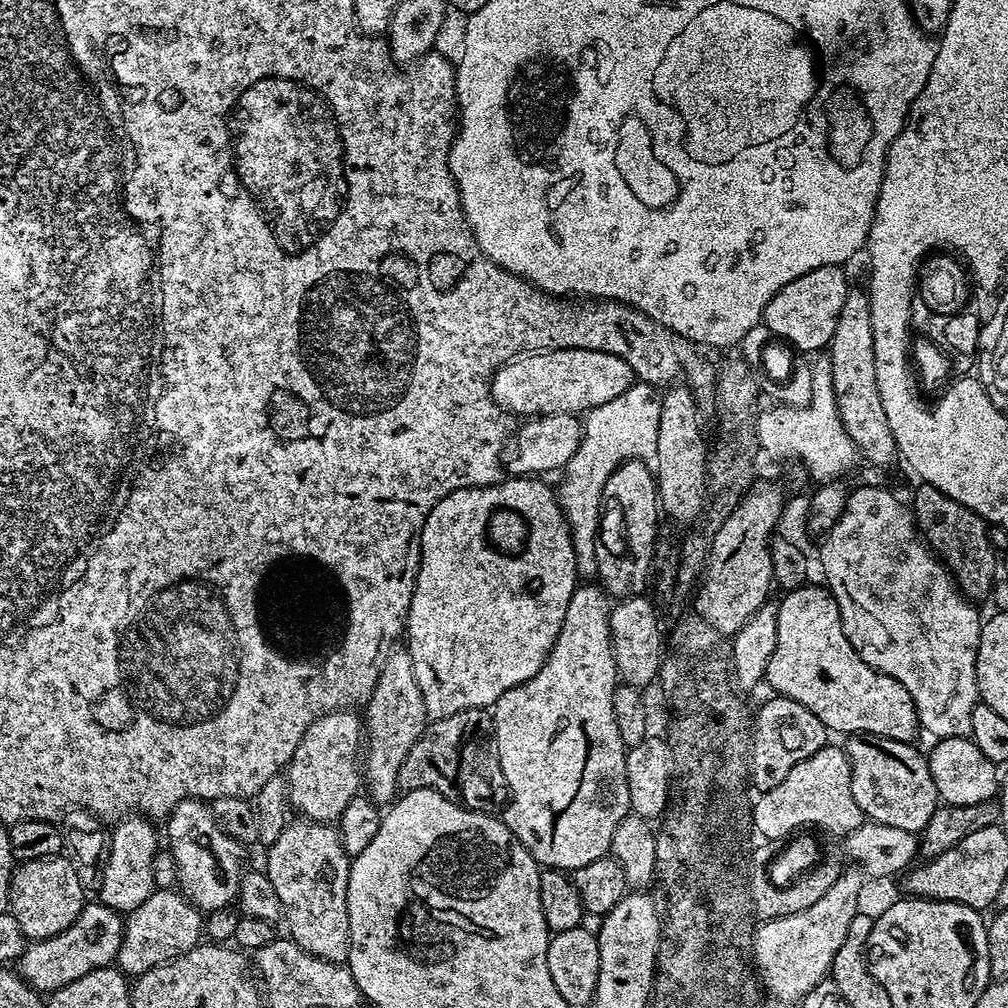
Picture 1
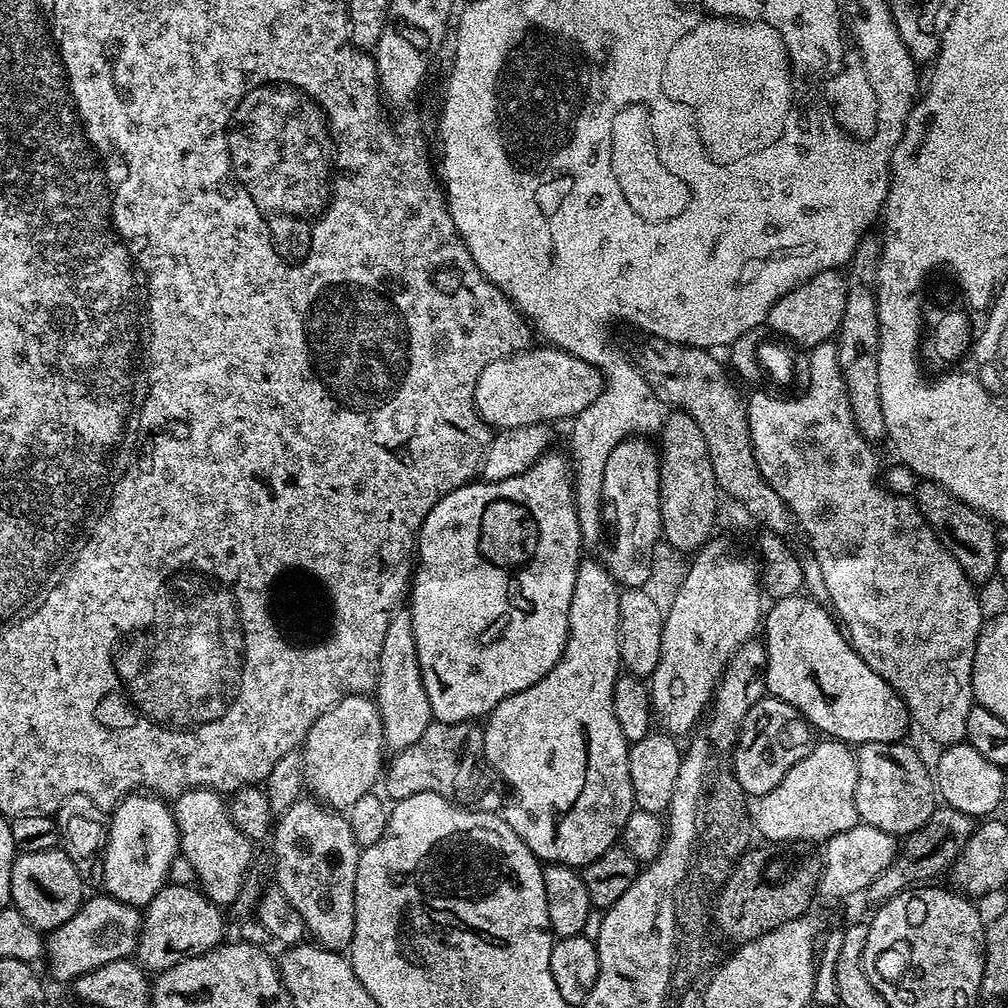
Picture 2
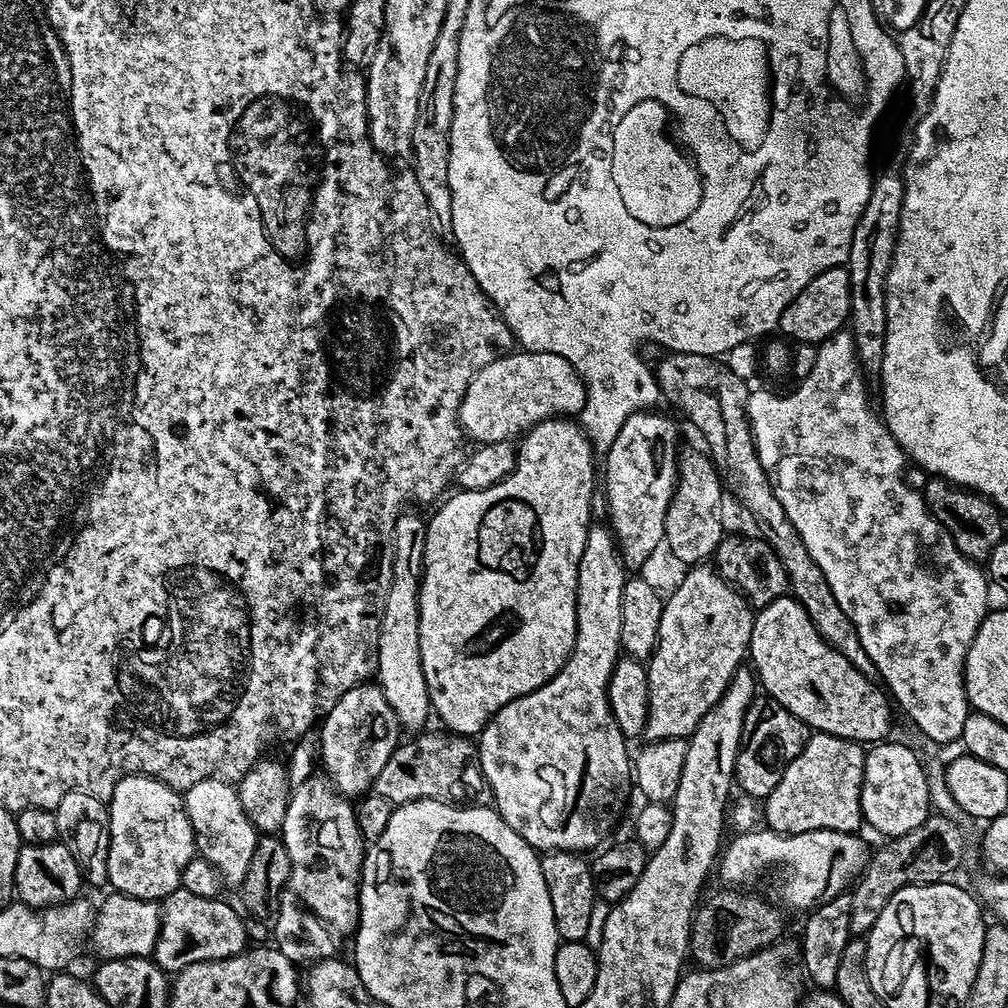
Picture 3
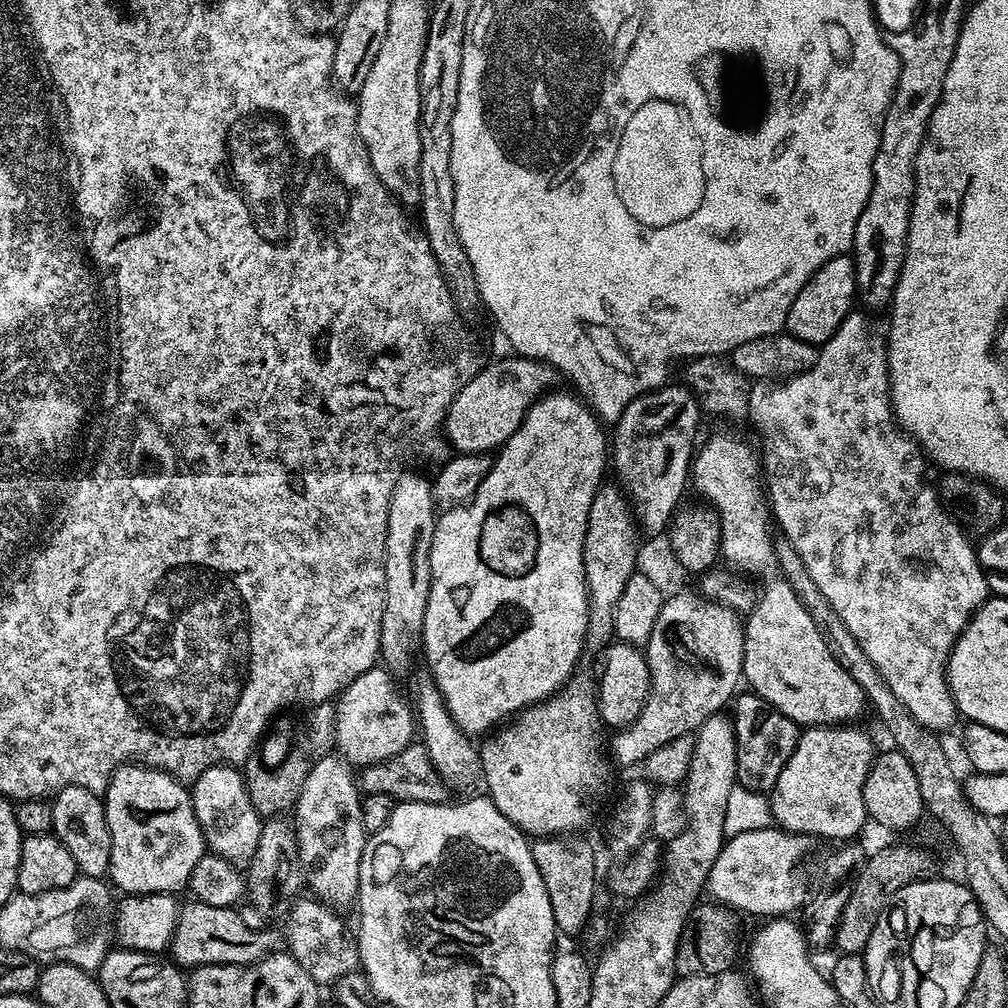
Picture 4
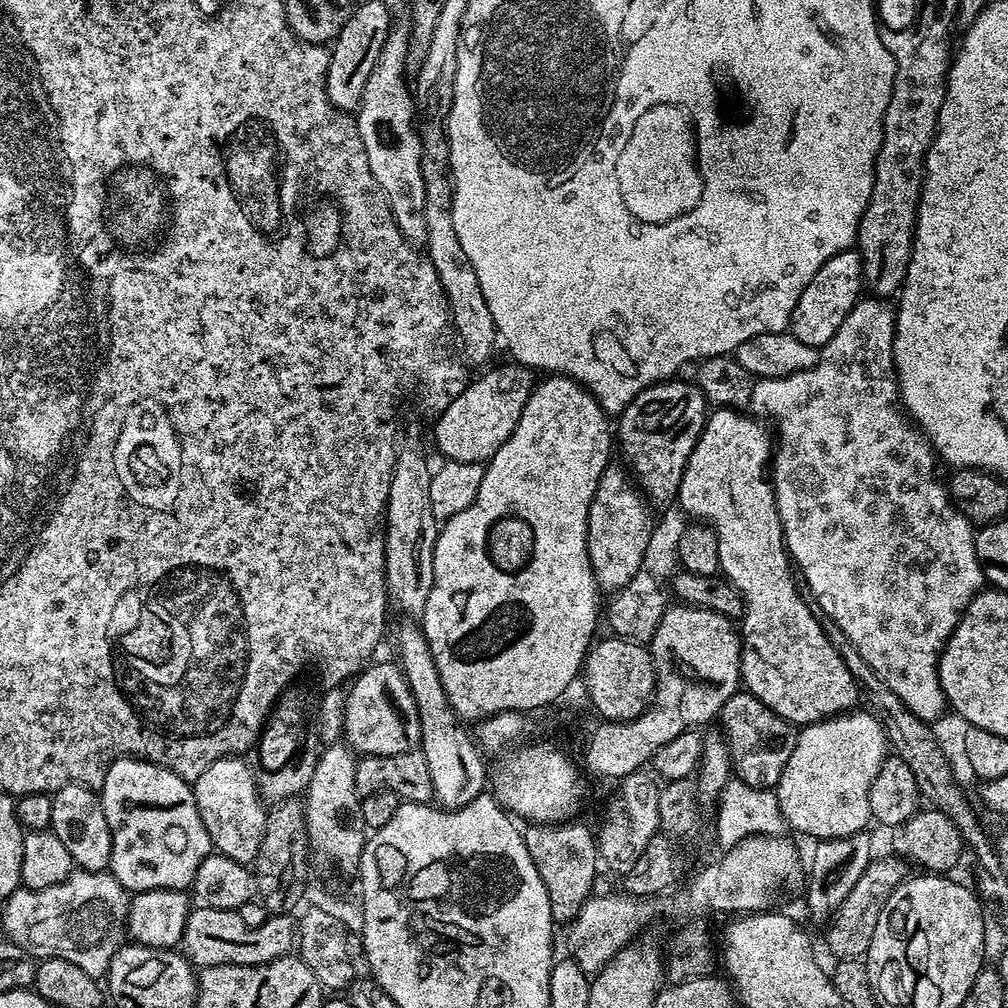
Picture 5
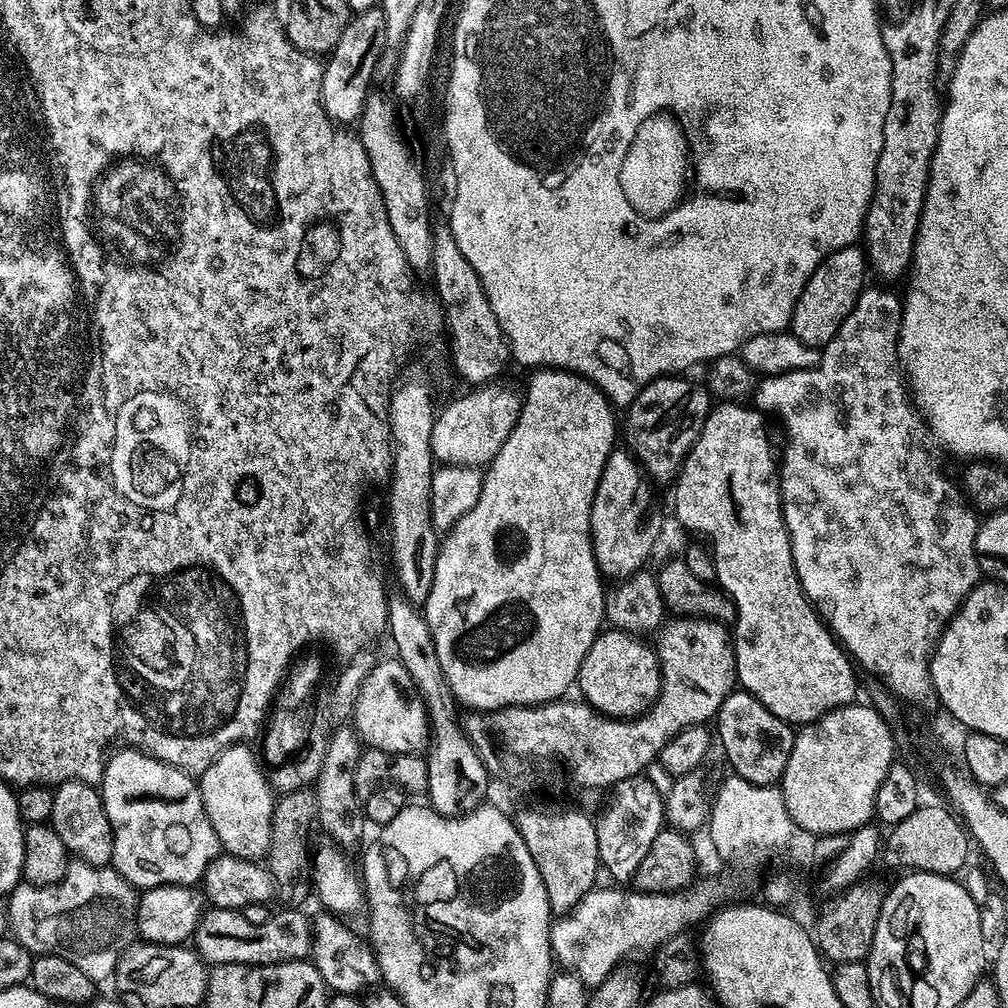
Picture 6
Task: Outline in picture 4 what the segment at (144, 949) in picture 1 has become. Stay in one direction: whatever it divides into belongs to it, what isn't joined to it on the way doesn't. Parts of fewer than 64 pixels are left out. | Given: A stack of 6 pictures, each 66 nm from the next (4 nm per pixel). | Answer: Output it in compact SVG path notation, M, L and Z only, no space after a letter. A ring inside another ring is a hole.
M193 899L191 903L185 908L183 905L176 913L176 929L172 935L170 956L177 965L195 970L201 964L255 964L275 949L272 947L276 940L271 936L271 931L250 930L250 926L242 922L236 908L206 906L197 899Z

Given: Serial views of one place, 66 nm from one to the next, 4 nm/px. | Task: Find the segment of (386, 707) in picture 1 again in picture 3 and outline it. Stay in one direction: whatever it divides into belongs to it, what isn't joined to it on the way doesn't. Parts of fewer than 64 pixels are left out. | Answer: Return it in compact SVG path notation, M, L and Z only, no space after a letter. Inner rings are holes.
M411 510L405 511L397 518L396 528L392 531L392 581L380 619L375 675L378 687L386 694L386 702L390 702L390 710L394 710L404 730L423 729L432 712L426 674L422 674L420 649L420 580L424 577L425 542L425 517Z

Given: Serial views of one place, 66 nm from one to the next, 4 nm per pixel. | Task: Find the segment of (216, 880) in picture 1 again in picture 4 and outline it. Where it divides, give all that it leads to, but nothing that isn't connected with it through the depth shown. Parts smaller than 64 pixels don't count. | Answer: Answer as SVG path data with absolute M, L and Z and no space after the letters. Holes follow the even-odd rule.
M217 766L206 770L191 785L192 805L207 851L237 866L246 866L254 858L262 818L254 810L244 785L243 775L235 767Z

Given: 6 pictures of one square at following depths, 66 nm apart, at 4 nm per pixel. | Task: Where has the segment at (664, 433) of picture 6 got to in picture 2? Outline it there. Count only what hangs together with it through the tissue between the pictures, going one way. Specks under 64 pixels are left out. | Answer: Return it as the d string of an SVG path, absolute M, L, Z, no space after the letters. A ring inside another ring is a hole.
M625 438L608 452L606 474L600 476L600 495L603 503L612 511L612 552L602 556L602 563L616 579L621 589L643 588L650 576L652 555L661 543L660 526L660 454L655 443L648 438Z

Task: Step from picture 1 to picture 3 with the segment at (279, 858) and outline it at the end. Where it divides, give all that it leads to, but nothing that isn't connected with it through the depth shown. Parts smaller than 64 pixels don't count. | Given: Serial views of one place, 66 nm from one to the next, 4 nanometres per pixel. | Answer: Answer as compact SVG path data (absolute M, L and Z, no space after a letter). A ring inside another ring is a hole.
M313 778L295 785L288 798L286 818L282 822L279 835L286 846L286 854L290 856L287 883L290 891L305 908L310 909L322 923L328 925L333 933L355 933L360 925L360 870L364 867L366 841L358 830L353 801L340 795L324 778Z

